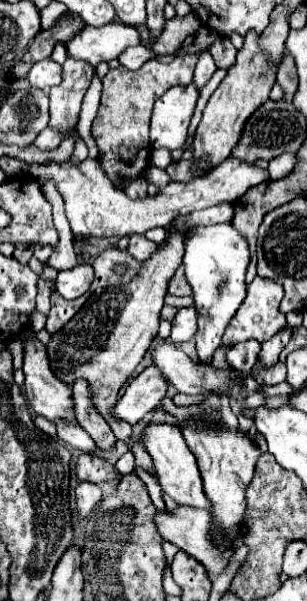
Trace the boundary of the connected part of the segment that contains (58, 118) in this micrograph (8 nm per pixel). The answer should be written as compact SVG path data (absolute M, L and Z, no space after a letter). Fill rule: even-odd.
M67 59L63 63L63 81L57 87L49 89L49 127L53 127L53 129L67 135L77 125L79 111L81 111L81 101L83 101L83 97L87 93L87 87L91 83L93 73L95 73L95 69L91 65L81 63L81 61Z

